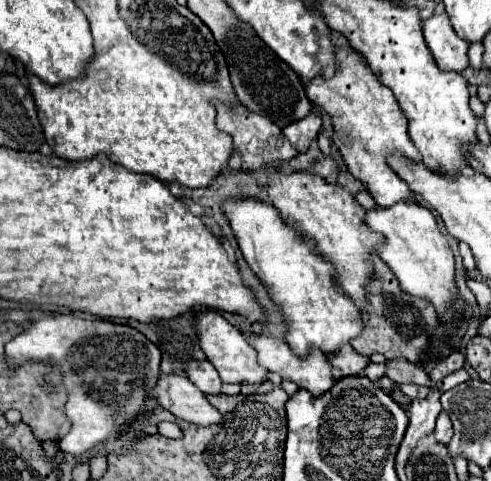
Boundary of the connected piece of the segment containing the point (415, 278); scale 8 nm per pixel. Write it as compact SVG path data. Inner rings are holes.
M396 202L388 208L376 206L366 210L366 224L374 232L384 234L384 242L378 246L378 256L398 276L402 290L418 298L428 298L438 312L444 312L456 292L454 254L446 236L438 230L434 214L416 202Z

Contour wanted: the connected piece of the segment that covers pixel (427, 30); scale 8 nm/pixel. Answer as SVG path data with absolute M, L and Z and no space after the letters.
M446 12L434 14L424 22L424 38L442 70L462 72L468 66L470 44L456 36Z

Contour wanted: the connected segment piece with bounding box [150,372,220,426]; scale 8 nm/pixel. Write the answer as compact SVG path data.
M160 372L150 398L154 398L162 408L170 410L180 420L186 420L198 426L210 426L220 422L220 412L182 374Z

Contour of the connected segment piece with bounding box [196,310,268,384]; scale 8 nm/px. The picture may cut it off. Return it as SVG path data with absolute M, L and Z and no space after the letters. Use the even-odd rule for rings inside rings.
M214 310L196 312L196 326L198 326L198 340L202 342L202 352L212 362L212 366L218 370L222 382L228 382L228 384L244 384L244 382L246 384L258 384L258 382L266 380L268 370L258 364L256 350L218 312L214 312Z

